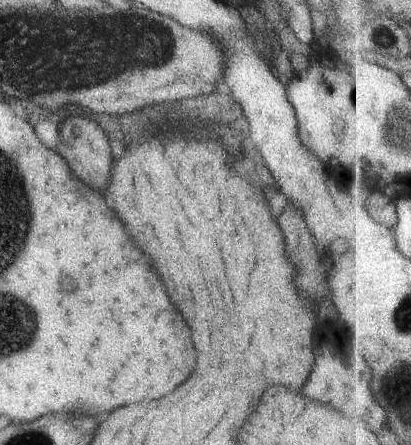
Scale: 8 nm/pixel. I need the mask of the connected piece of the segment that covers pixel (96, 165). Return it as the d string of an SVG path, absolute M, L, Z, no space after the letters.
M74 114L58 121L58 137L56 151L68 162L70 169L82 178L88 186L102 190L106 188L110 180L110 168L112 168L112 154L110 154L110 144L104 134L104 130L92 122L86 116Z

